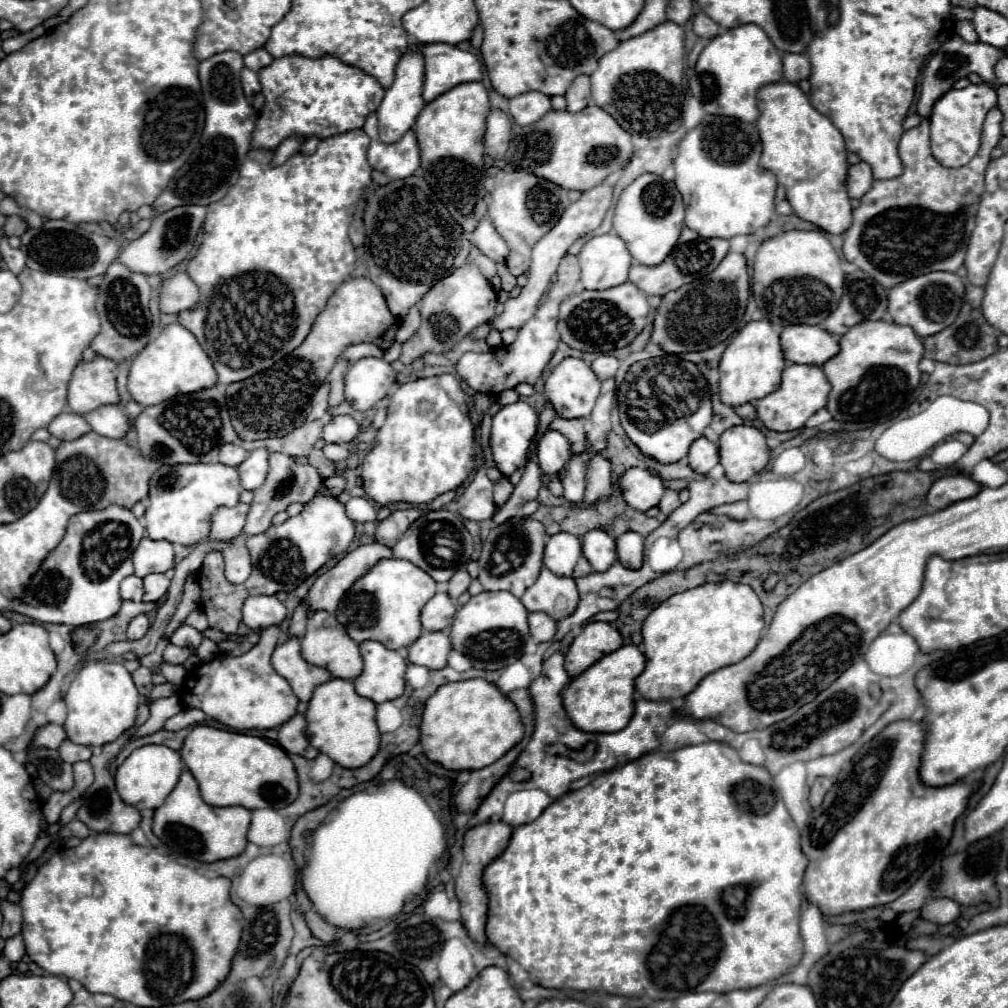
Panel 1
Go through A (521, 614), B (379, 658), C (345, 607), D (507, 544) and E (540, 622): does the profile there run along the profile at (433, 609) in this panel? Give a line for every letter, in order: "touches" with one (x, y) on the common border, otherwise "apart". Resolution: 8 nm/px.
A: touches (453, 618)
B: apart
C: touches (422, 609)
D: apart
E: apart

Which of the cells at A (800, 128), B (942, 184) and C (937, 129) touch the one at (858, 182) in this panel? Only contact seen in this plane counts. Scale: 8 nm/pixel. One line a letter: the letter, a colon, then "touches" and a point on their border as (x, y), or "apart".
A: touches (845, 183)
B: touches (867, 190)
C: apart

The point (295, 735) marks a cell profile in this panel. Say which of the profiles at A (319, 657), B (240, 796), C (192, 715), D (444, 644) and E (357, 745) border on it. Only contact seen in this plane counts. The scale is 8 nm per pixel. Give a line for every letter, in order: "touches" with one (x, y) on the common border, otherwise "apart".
A: apart
B: touches (281, 747)
C: apart
D: apart
E: touches (306, 735)

